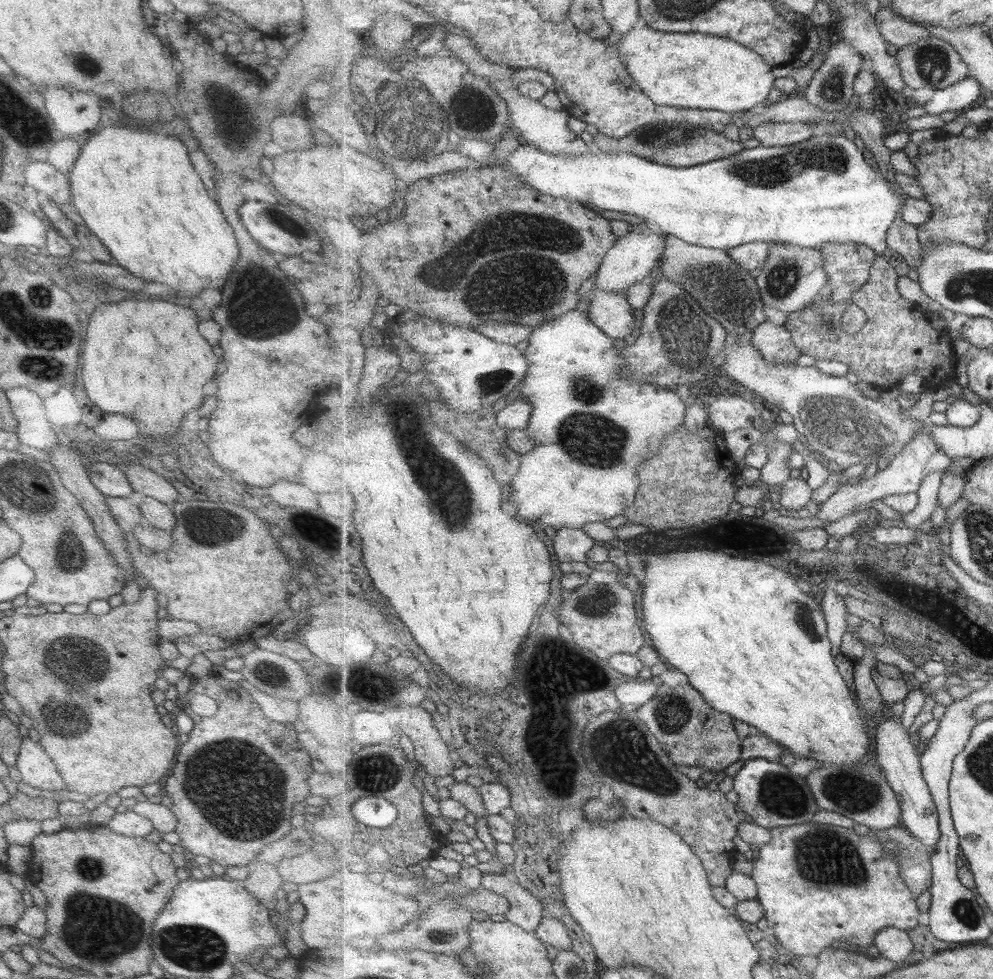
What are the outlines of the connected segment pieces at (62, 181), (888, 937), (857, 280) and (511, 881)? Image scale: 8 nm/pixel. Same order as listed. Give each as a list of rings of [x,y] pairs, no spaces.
[[[31,162],[25,168],[25,180],[37,192],[43,192],[49,200],[57,204],[69,204],[70,184],[54,166],[47,162]]]
[[[895,927],[879,930],[875,935],[874,946],[878,948],[881,955],[896,963],[904,961],[915,948],[907,931]]]
[[[826,242],[819,249],[828,278],[826,296],[832,302],[850,302],[855,292],[870,280],[878,254],[870,246],[856,242]]]
[[[481,871],[481,886],[497,894],[506,896],[511,901],[511,910],[503,914],[506,921],[517,924],[523,930],[536,933],[543,921],[543,906],[512,875],[495,874]]]

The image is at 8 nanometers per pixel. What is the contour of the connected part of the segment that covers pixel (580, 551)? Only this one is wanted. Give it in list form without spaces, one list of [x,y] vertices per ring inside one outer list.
[[[563,528],[553,538],[554,550],[560,563],[581,562],[589,564],[587,554],[598,542],[583,529]]]

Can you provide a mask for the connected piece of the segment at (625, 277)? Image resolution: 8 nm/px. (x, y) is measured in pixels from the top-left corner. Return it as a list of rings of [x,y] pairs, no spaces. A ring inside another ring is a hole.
[[[645,223],[631,224],[629,234],[618,239],[617,244],[606,254],[603,264],[596,273],[595,287],[605,292],[628,294],[632,286],[646,280],[653,268],[660,264],[665,250],[666,235],[655,233]]]

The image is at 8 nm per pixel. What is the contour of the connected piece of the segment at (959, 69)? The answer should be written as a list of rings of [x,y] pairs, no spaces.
[[[936,36],[924,38],[911,46],[906,46],[897,51],[896,57],[899,61],[903,80],[907,87],[913,89],[931,87],[935,92],[961,83],[971,77],[970,67],[963,60],[959,51],[945,40]]]

